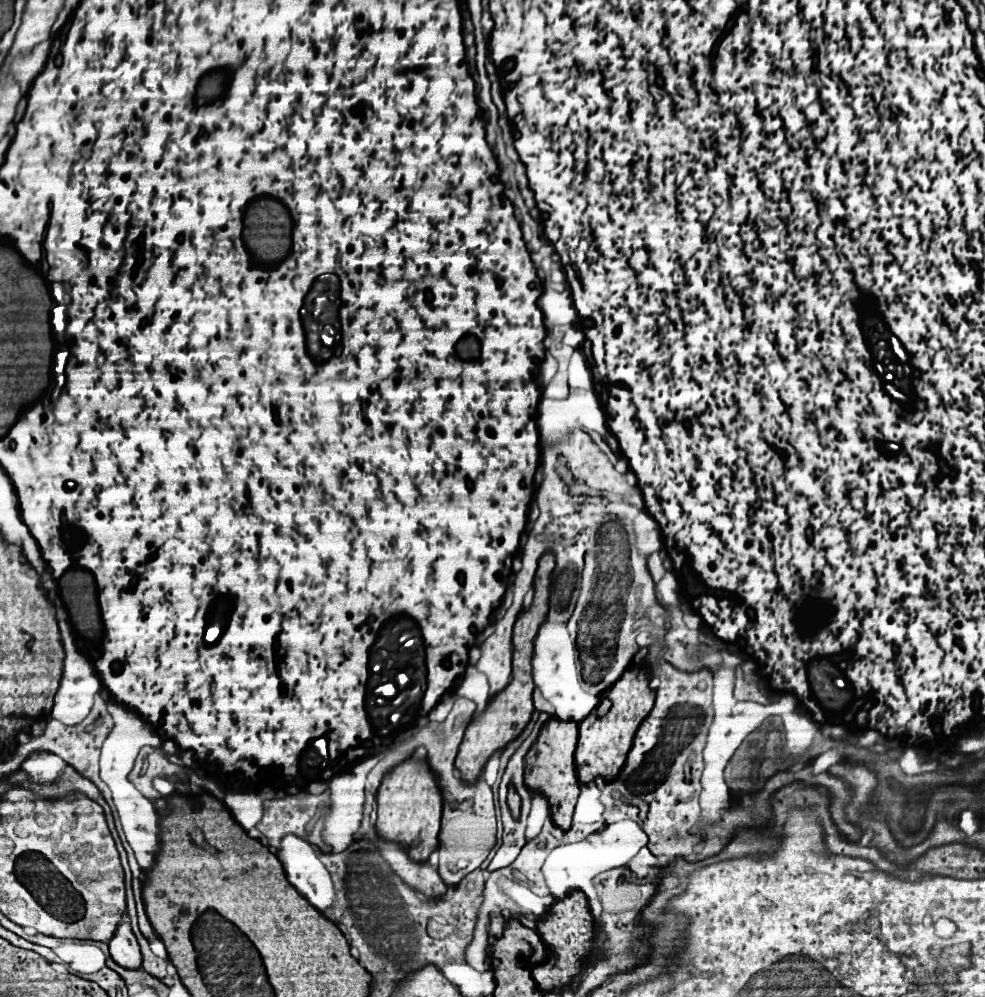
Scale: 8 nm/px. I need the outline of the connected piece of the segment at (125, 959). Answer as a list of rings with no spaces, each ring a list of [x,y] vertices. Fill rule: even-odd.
[[[120,923],[116,935],[108,943],[110,957],[124,969],[140,969],[142,967],[142,953],[138,941],[128,923]]]

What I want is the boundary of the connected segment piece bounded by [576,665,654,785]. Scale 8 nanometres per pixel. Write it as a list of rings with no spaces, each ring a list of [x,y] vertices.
[[[630,667],[606,695],[612,701],[612,709],[602,719],[594,719],[594,715],[590,715],[580,723],[580,737],[576,747],[576,773],[580,777],[580,785],[596,781],[598,777],[604,781],[614,781],[620,775],[636,729],[654,707],[654,691],[648,687],[648,683],[650,675],[646,667]]]

